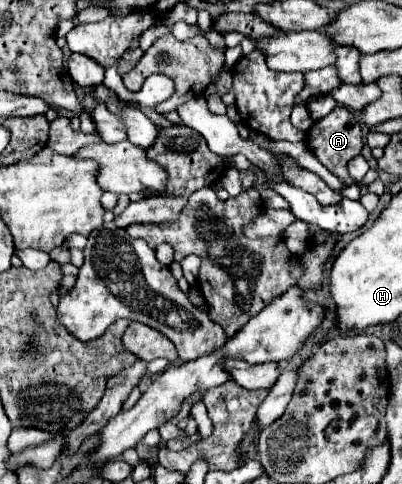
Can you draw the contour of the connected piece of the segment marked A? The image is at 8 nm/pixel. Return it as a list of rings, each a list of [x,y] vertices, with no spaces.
[[[336,106],[326,118],[318,120],[308,132],[306,132],[306,140],[308,140],[308,148],[312,150],[312,154],[340,180],[344,180],[346,184],[352,184],[346,164],[362,154],[362,130],[360,130],[360,122],[358,118],[346,110],[344,106]]]

